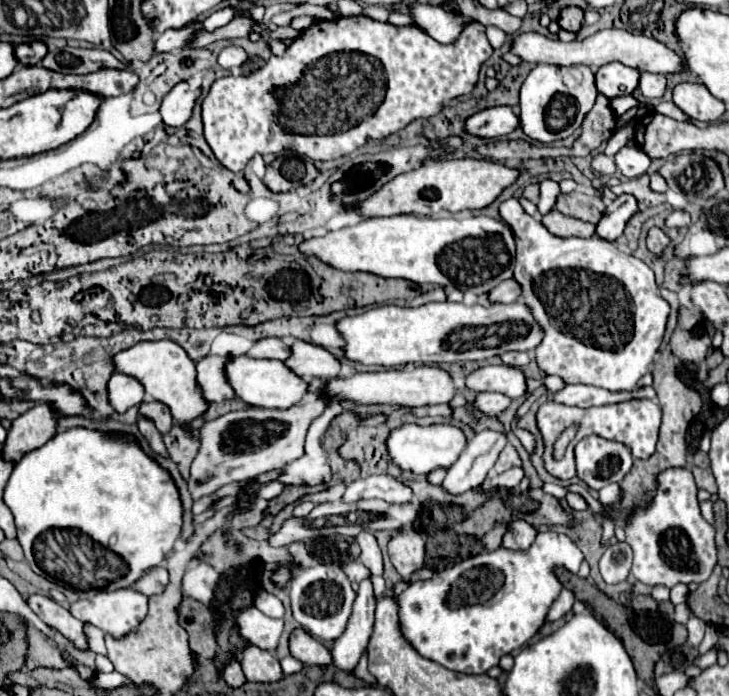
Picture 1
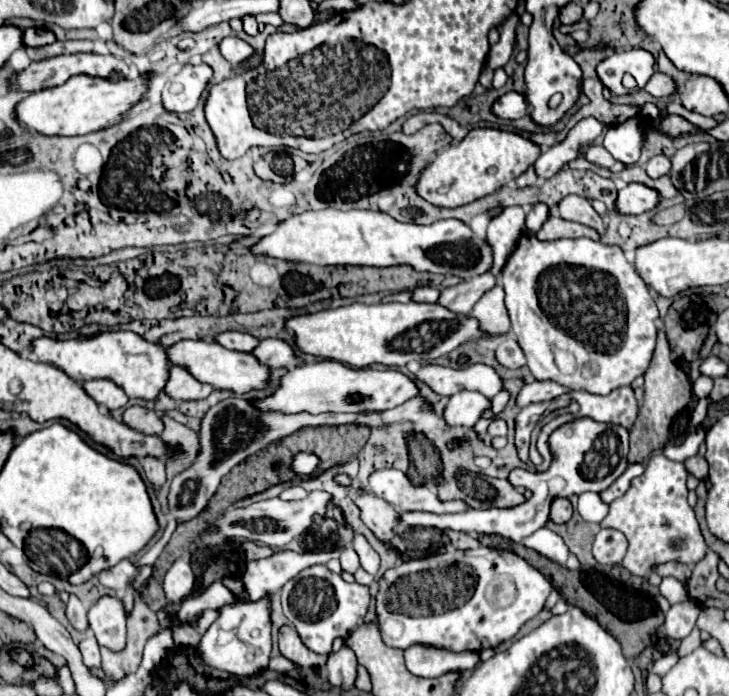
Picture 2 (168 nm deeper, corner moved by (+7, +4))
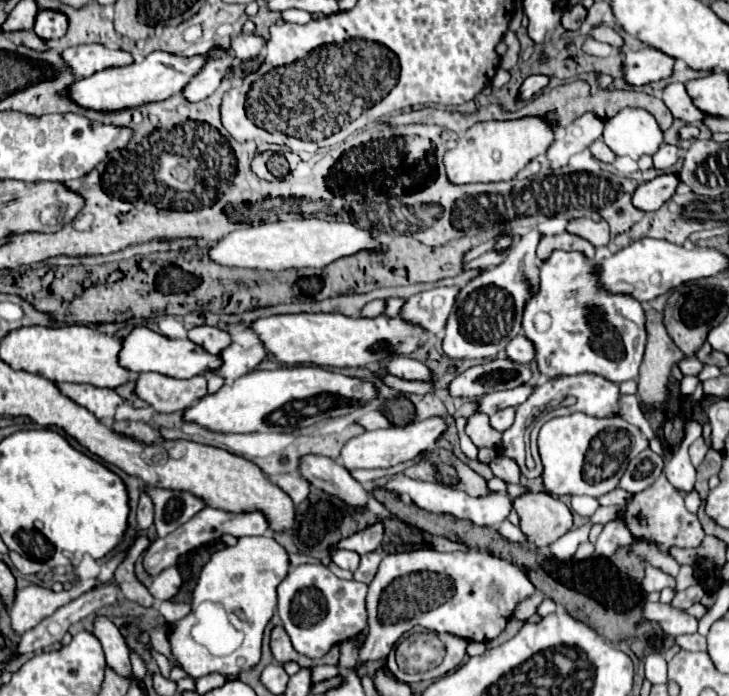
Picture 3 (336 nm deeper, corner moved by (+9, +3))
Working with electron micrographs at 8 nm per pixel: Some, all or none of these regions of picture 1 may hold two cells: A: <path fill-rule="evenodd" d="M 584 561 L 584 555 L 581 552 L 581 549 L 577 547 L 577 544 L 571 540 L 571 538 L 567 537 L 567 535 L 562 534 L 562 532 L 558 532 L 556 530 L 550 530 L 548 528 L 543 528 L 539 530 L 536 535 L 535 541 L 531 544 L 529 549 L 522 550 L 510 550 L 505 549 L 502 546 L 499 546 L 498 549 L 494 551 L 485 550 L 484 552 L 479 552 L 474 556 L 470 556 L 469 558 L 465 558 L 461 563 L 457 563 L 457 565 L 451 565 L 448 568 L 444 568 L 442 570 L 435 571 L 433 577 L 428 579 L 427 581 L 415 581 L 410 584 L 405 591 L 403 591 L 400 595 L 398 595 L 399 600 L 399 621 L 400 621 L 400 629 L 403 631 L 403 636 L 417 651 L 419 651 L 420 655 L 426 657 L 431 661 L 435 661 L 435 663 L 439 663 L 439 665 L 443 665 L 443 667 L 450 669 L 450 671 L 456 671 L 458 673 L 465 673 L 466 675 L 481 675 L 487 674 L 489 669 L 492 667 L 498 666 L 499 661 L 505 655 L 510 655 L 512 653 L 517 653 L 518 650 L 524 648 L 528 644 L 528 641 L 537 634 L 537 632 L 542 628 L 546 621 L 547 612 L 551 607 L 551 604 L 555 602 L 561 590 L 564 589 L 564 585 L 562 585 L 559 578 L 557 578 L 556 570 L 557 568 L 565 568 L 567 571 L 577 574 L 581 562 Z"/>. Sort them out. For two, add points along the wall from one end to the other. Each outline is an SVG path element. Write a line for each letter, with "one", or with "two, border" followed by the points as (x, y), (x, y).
A: one

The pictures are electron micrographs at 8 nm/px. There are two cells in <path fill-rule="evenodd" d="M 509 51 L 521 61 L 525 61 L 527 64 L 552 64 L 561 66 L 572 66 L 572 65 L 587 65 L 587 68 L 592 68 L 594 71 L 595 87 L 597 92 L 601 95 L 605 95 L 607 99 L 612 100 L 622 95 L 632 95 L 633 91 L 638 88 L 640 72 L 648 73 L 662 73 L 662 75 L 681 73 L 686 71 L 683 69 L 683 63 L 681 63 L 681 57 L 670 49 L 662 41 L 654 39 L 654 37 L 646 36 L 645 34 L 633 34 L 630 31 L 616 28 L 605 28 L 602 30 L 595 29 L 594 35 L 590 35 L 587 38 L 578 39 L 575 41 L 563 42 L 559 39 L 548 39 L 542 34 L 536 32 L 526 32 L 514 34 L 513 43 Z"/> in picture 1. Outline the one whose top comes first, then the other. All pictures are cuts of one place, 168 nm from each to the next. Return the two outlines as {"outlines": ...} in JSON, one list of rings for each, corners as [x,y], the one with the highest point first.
{"outlines":[[[[605,28],[602,30],[595,29],[594,35],[575,41],[563,42],[559,39],[548,39],[542,34],[536,32],[526,32],[514,34],[513,43],[509,51],[521,61],[527,64],[552,64],[561,66],[587,65],[593,71],[598,67],[619,62],[619,64],[627,65],[632,69],[638,69],[639,72],[662,73],[662,75],[681,73],[686,71],[683,69],[681,57],[670,49],[662,41],[654,39],[654,37],[645,34],[633,34],[630,31],[616,28]]],[[[613,62],[594,71],[597,92],[612,100],[622,95],[632,95],[638,88],[640,72],[627,65]]]]}

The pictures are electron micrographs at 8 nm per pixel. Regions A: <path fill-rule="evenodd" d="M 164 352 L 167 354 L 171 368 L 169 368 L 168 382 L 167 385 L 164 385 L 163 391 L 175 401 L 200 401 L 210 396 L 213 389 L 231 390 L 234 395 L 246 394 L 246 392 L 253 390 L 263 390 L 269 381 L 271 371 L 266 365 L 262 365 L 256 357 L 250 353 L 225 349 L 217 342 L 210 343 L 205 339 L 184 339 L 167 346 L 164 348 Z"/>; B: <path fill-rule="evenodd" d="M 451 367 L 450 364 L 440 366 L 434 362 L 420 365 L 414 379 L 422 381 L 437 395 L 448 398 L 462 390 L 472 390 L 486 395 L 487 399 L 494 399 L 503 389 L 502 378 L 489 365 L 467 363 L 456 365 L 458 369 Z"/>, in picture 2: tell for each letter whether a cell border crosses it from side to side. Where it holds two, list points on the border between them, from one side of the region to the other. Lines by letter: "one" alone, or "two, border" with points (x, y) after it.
A: two, border (171, 366), (179, 365), (200, 382), (208, 383), (213, 388)
B: one

